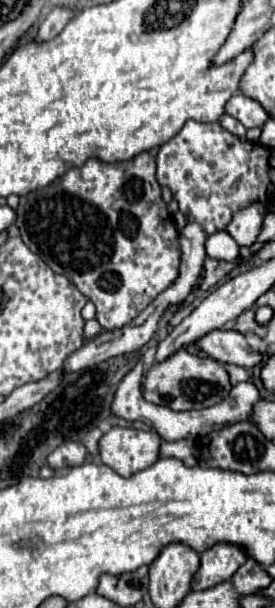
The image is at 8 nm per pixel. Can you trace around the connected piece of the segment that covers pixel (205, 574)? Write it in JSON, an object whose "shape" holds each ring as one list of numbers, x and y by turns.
{"shape":[[216,544,200,554,200,568,194,574,192,590,208,590,216,584,230,580,236,570,246,562,242,548,232,544]]}

